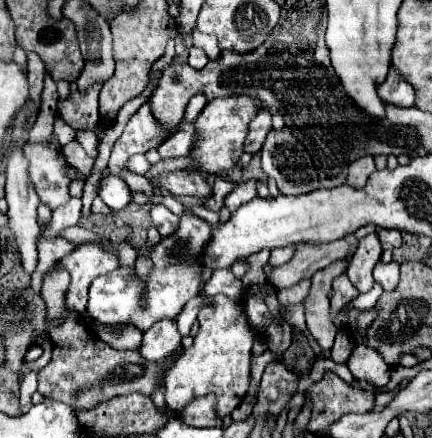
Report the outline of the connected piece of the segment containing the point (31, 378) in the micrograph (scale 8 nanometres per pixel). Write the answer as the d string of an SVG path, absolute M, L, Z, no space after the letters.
M31 371L23 377L20 386L20 410L21 414L27 413L33 406L31 397L37 391L37 371Z

